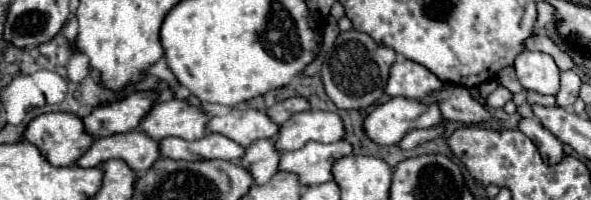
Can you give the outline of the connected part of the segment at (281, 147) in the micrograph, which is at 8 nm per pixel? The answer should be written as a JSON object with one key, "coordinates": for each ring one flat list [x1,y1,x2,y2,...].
{"coordinates":[[299,112,281,124,279,136,273,140,279,152,299,150,309,140,339,142,343,138,343,122,333,112]]}

